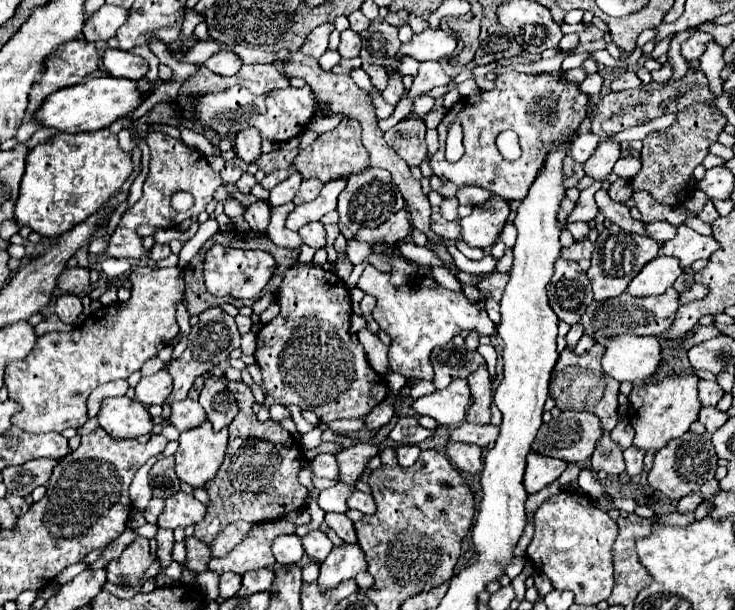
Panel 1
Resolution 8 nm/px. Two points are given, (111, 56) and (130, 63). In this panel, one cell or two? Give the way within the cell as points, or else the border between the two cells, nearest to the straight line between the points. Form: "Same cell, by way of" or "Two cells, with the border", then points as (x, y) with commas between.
Same cell, by way of (120, 62)

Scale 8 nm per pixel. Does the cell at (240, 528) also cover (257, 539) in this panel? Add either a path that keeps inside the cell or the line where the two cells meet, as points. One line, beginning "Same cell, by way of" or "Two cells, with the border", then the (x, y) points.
Two cells, with the border (211, 557), (223, 558), (226, 554), (229, 554), (234, 546), (240, 544), (248, 536), (253, 525)

